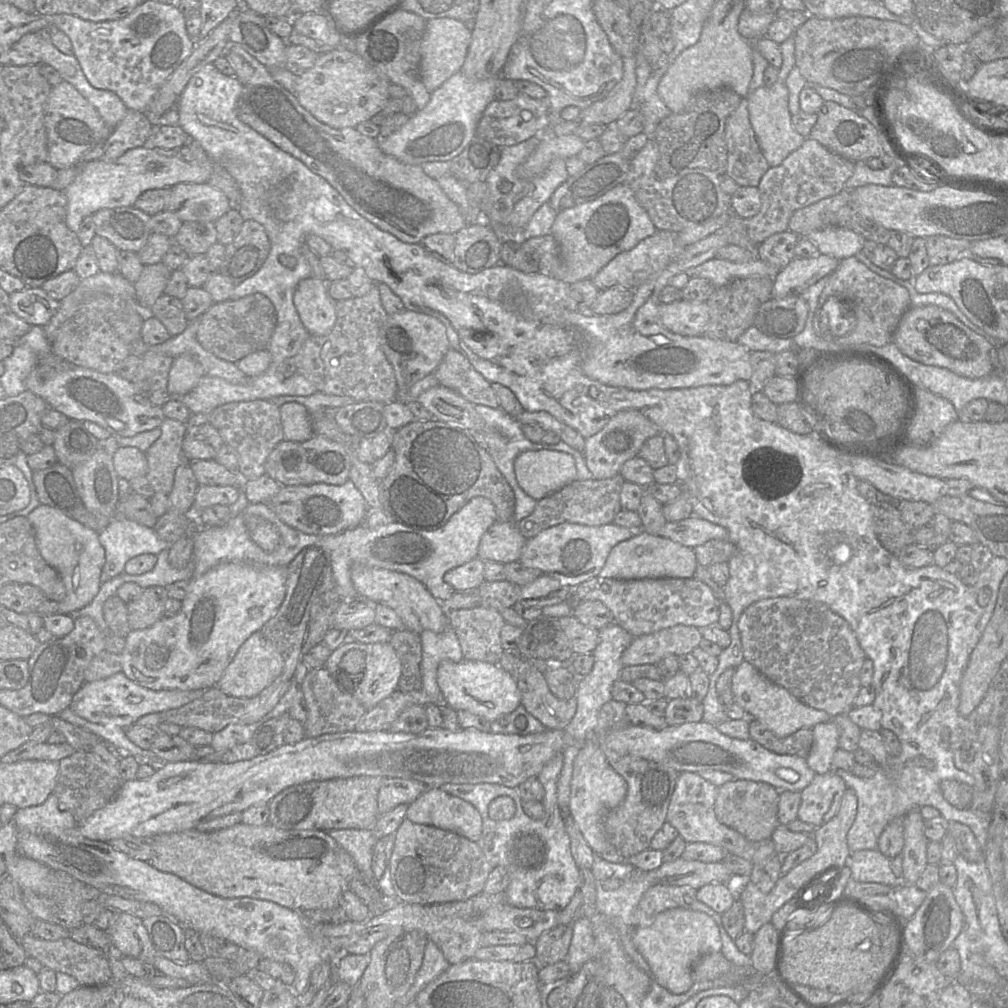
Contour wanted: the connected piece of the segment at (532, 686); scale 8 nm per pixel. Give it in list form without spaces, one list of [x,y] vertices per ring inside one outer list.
[[[529,669],[516,682],[521,692],[521,704],[546,729],[564,730],[570,724],[577,710],[577,700],[575,697],[561,700],[554,696],[544,672]]]

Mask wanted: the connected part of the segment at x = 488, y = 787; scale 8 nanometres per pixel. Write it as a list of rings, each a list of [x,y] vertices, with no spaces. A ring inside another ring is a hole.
[[[558,753],[537,776],[545,790],[541,801],[545,810],[542,819],[533,819],[525,813],[523,800],[516,788],[495,783],[448,783],[439,787],[444,792],[469,802],[478,810],[482,818],[482,833],[476,843],[494,868],[503,866],[509,871],[510,883],[504,893],[506,903],[511,906],[560,912],[580,891],[580,869],[571,854],[570,838],[557,801],[557,781],[562,767],[563,754]],[[500,796],[508,796],[515,802],[516,812],[511,819],[495,821],[489,816],[490,803]],[[489,833],[493,833],[492,840],[488,840]]]

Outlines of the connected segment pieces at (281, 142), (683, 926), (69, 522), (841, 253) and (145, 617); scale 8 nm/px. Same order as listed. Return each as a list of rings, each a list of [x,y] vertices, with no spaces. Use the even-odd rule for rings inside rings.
[[[228,42],[225,53],[240,55],[252,68],[253,75],[243,84],[237,100],[237,116],[284,152],[299,159],[312,172],[324,178],[355,211],[379,229],[404,243],[421,243],[428,235],[456,234],[468,226],[456,203],[443,192],[438,181],[428,176],[420,165],[411,165],[389,156],[379,148],[379,139],[360,134],[355,128],[332,128],[317,120],[301,106],[296,96],[273,79],[270,70],[237,44]]]
[[[672,908],[656,915],[647,924],[636,927],[632,937],[657,983],[672,994],[683,994],[694,984],[692,966],[702,956],[720,952],[722,940],[716,922],[707,914],[685,908]]]
[[[41,504],[32,510],[27,517],[33,527],[41,556],[59,573],[65,585],[66,595],[59,603],[59,613],[69,614],[90,604],[100,590],[100,576],[105,564],[105,549],[99,541],[99,533],[48,505]]]
[[[842,227],[814,230],[805,237],[816,245],[821,254],[840,261],[861,251],[866,241],[860,234]]]
[[[152,586],[127,603],[128,623],[132,630],[142,630],[164,617],[168,600],[166,587]]]

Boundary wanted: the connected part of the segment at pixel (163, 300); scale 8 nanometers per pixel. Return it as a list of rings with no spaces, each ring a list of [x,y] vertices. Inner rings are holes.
[[[162,294],[155,301],[148,314],[158,318],[171,336],[180,334],[189,323],[181,299],[167,294]]]

